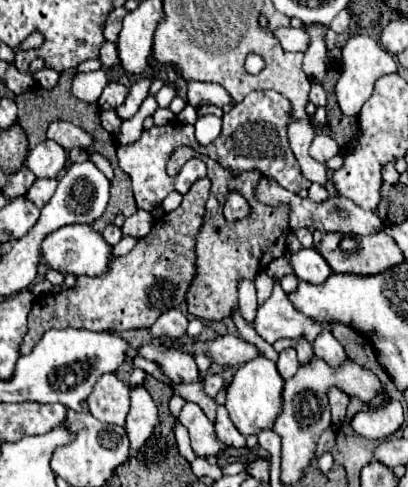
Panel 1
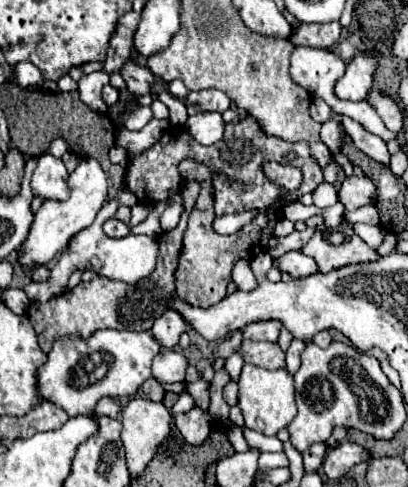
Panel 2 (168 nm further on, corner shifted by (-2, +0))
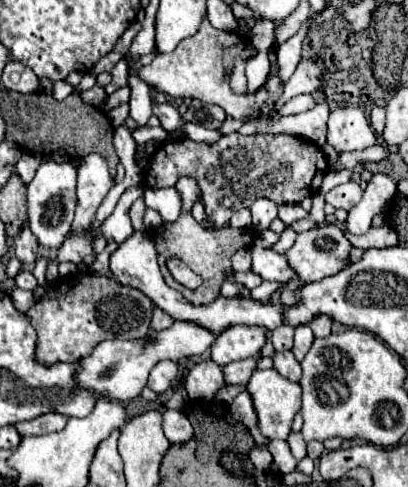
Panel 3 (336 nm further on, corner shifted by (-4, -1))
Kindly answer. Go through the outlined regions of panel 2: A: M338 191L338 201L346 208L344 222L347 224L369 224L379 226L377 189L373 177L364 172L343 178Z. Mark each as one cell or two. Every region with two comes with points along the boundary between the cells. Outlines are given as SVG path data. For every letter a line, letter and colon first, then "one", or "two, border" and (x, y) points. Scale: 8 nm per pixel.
A: two, border (375, 204), (370, 203), (346, 211)

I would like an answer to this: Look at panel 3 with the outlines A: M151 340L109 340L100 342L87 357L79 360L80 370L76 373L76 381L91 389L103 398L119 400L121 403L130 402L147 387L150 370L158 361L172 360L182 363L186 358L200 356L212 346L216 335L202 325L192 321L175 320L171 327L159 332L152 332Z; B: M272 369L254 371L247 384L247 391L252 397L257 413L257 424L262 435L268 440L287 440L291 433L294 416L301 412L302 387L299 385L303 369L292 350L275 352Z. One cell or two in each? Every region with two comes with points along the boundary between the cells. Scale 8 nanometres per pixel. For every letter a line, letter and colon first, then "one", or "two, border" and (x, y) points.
A: one
B: two, border (272, 368), (285, 376), (298, 383)

